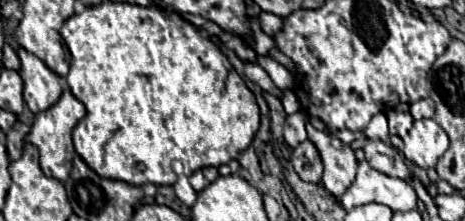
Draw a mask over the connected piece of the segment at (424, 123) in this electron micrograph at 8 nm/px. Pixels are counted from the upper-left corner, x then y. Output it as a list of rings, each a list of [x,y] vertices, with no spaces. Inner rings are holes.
[[[421,119],[413,123],[403,143],[405,143],[403,155],[407,157],[407,161],[423,169],[429,169],[429,167],[435,167],[437,159],[447,151],[449,137],[437,125],[435,119]]]

